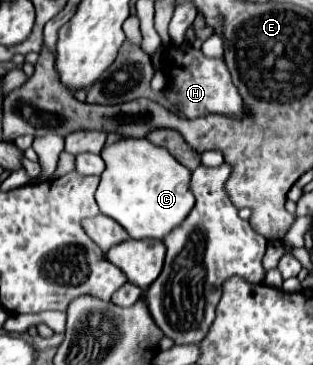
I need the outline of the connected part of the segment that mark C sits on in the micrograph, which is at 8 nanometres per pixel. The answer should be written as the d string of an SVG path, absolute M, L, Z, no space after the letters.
M149 140L115 142L101 152L107 168L101 174L101 184L95 192L101 214L119 222L127 234L135 240L155 238L163 240L173 228L177 228L195 204L189 182L191 172L181 166L167 150L153 146Z

